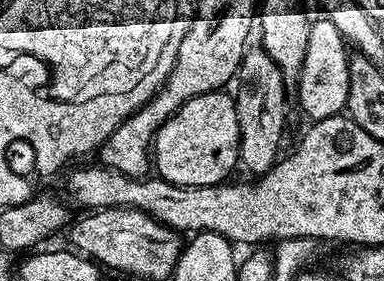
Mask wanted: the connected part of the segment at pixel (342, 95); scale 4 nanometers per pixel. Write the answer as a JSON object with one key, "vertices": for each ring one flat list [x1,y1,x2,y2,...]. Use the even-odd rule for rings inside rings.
{"vertices":[[318,19,310,30,310,44,306,46,306,59,302,59,302,71,294,86,294,97,300,100,300,109,312,121,321,121,345,112,350,95,348,78,349,46,344,37,326,19]]}

